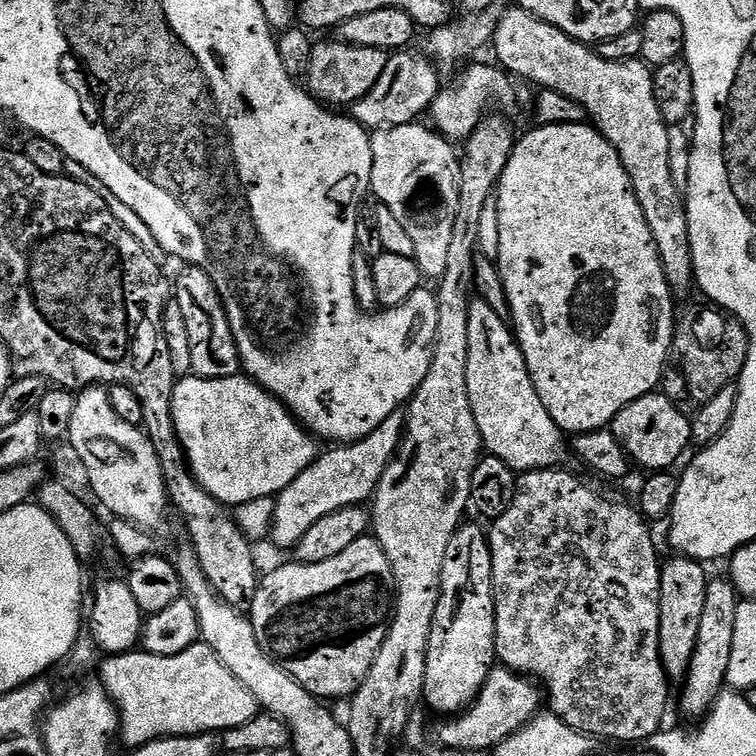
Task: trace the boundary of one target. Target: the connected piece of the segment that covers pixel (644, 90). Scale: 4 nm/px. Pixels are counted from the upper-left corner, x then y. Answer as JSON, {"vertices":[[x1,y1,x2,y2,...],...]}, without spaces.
{"vertices":[[512,6,508,9,498,24,491,47,496,48,497,58,495,59,505,72,521,81,524,79,537,84,535,86,537,89,549,88,558,94,566,94,566,98,570,98,579,108,584,109,584,115,592,127,604,135,606,142,610,142,610,146,614,146,618,158,622,158,622,166,626,166,626,174,630,174,630,182,634,186,638,206,642,206,642,214,646,214,650,234,654,234,654,246,658,246,658,258,662,262,662,270,666,274,668,287,677,293,686,291,688,287,691,289,694,277,690,254,688,210,681,187,676,185,670,174,669,125,665,124,658,110,658,102,654,98,653,69,639,58,634,60,602,58,599,51,580,43,579,40,571,40,562,30,542,22,536,16,531,16,526,9,519,6]]}

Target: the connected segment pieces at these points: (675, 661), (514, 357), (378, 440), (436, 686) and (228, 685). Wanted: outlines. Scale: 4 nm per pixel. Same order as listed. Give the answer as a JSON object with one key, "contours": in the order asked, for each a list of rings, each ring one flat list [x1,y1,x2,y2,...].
{"contours":[[[675,558,660,569,660,605,658,606,658,650,664,673,669,681,683,682,690,670,690,658,694,658,694,645,698,642,698,629,702,623,702,609,706,603,706,586,710,579,705,565,699,560]],[[476,298,470,306,470,326,466,335,470,338,470,354,466,358,466,390,470,394,470,410,474,410,474,422,478,422,480,442,487,455,506,462,506,466,510,466,517,474,563,465,563,460,570,456,565,433,561,432,554,418,550,418,550,410,542,406,542,398,538,398,538,390,534,390,526,358,516,342,509,321,494,314,485,300]],[[403,411,395,412,386,418,386,422,382,422,382,426,378,426,378,430,366,434,366,438,355,444,332,446,329,447,329,452,321,451,314,463,306,466,306,470,302,470,302,474,298,474,298,478,294,478,294,482,290,482,290,486,286,486,286,490,275,497,276,509,270,540,280,548,295,549,302,534,306,534,314,522,326,518,326,514,367,505,376,494,382,474,400,450,405,419]],[[469,522,461,523,455,534,450,538,450,546,446,546,446,562,442,562,442,574,440,575,440,597,438,598,438,606,434,614,434,622,430,630,430,638,428,639,428,649,426,650,426,682,424,683,424,694,422,697,423,703,429,704,434,711,437,712,437,717,451,718,469,708,472,701,484,688,486,678,494,665,496,659,496,600,492,597,492,559,490,558,490,546,488,545,487,531,482,527,479,528,476,524,468,524]],[[197,642,191,644,186,650,182,650,182,654,174,654,173,656,159,656,158,654,150,654,143,650,133,650,124,652,120,656,110,656,103,661,105,664,100,668,99,683,103,684,104,689,108,691,109,698,116,704,116,711,120,714,120,727,118,729,119,743,124,743,128,750,141,748,144,744,149,744,155,740,163,740,166,736,199,736,201,734,220,734,229,728,237,728,246,722,250,722,250,718,254,718,258,714,258,705,254,694,250,694,250,690,246,690,246,686,242,686,242,682,238,682,238,678,234,678,234,674,230,674,230,670,226,670,226,666,214,654,214,650,209,644]]]}

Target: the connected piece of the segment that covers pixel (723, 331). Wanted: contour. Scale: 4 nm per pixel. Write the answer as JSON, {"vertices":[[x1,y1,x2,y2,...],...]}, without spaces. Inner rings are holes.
{"vertices":[[715,306,707,307,688,308,681,316,679,313,674,324,668,361,664,364,663,394,670,398,670,402,674,402,674,406,678,406,678,410,686,414,694,414,702,406,706,406,706,402,710,402,710,398,714,398,714,394,718,394,722,386,736,384,748,357,748,335,739,320]]}

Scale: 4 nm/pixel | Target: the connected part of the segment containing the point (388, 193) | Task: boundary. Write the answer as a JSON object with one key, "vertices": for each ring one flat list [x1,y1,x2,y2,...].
{"vertices":[[413,122,403,124,402,126,394,126,393,128,378,128,371,133,372,137,372,187,371,195,377,197,375,199,386,206,386,210,390,210,390,214,394,214,394,218,398,218,398,223,406,230,406,235,414,242,414,259,416,265,420,267,421,277,432,279,432,282,439,281,441,276,446,274,446,257,450,251,450,241,454,234,454,218,458,218,458,186,460,185,460,156,458,155,451,143,445,140,439,132,431,127,425,126,423,123]]}

